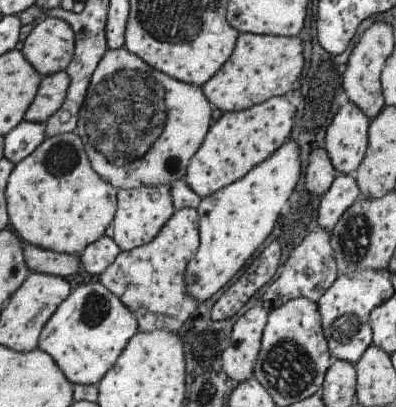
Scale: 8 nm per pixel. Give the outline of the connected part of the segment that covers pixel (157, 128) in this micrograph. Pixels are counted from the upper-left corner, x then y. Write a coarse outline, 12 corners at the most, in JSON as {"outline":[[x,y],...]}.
{"outline":[[125,47],[75,132],[116,189],[183,180],[212,125],[203,89]]}

